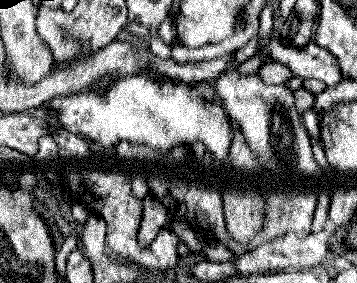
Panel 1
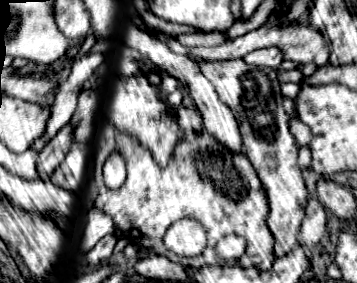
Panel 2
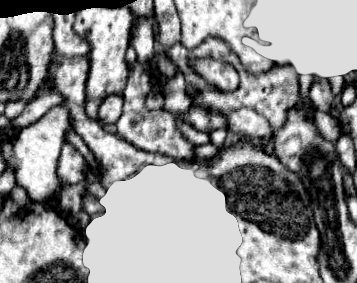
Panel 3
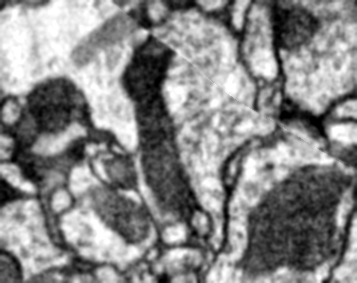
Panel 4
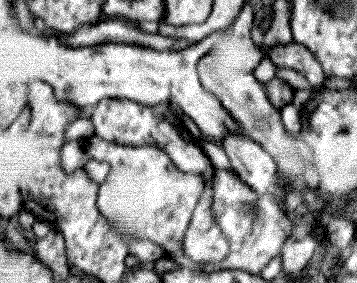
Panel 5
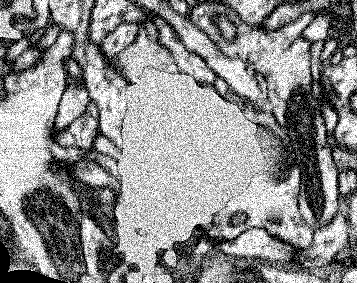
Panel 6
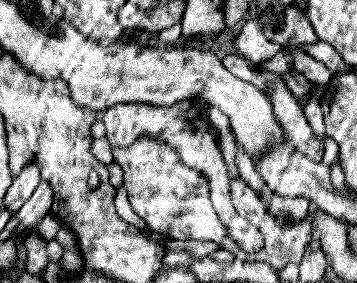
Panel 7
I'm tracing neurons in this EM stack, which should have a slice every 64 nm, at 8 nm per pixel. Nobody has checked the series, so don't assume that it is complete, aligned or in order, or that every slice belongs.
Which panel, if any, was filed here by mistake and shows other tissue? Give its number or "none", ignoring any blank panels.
4

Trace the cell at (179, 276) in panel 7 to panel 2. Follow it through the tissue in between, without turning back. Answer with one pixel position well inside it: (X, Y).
(160, 269)

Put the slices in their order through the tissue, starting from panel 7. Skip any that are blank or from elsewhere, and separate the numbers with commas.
7, 5, 1, 2, 6, 3

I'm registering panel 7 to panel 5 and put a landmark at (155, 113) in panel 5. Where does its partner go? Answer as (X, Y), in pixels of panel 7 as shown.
(169, 113)

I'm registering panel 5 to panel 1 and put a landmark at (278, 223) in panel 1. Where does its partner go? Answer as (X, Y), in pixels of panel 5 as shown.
(229, 259)

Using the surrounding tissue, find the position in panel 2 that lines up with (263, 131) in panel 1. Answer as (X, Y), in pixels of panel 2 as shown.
(236, 94)

